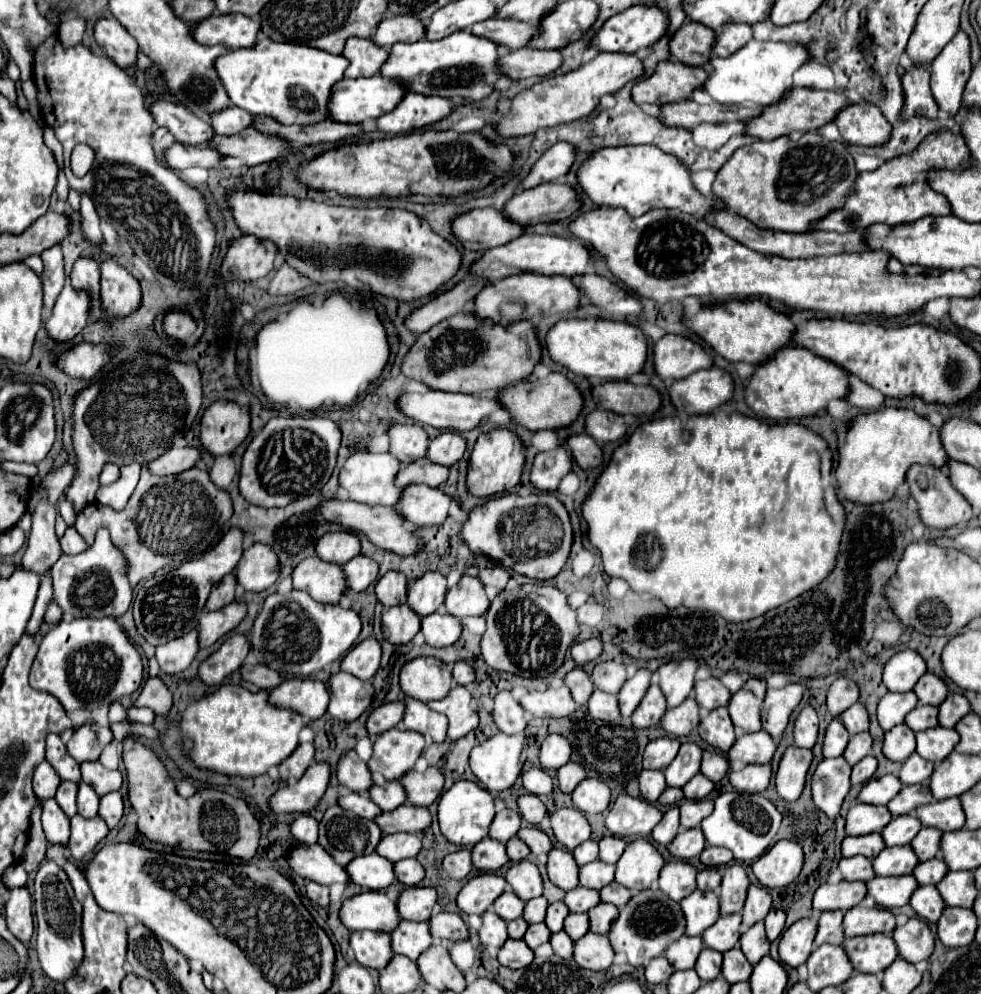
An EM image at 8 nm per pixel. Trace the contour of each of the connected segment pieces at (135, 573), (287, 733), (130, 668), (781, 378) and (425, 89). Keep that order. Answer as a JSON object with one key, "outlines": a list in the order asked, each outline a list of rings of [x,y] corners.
{"outlines":[[[[143,465],[139,485],[123,511],[113,511],[111,507],[95,501],[77,515],[75,529],[83,535],[87,545],[91,545],[97,529],[107,527],[111,541],[129,559],[127,577],[135,587],[141,579],[151,577],[163,567],[179,565],[205,553],[221,535],[223,525],[231,519],[231,515],[233,503],[229,493],[219,489],[207,471],[193,467],[181,475],[155,477],[147,471],[147,465]]],[[[221,685],[215,693],[209,693],[197,701],[191,701],[181,717],[181,731],[191,741],[191,749],[187,751],[187,759],[203,771],[213,771],[221,775],[237,775],[237,777],[257,777],[267,773],[269,767],[279,765],[287,759],[297,747],[297,735],[305,727],[305,721],[299,713],[289,709],[277,709],[267,703],[267,693],[251,693],[241,685]]],[[[113,617],[73,619],[55,625],[39,645],[29,683],[37,691],[51,693],[65,711],[97,709],[139,689],[143,663],[137,649],[129,643]]],[[[783,347],[773,353],[771,359],[755,365],[751,379],[745,383],[745,403],[765,419],[793,419],[815,415],[819,409],[825,409],[827,401],[843,399],[849,393],[849,385],[845,379],[845,369],[813,355],[807,349],[799,347]]],[[[455,31],[439,41],[415,41],[415,43],[395,43],[387,61],[381,67],[381,75],[407,85],[409,91],[421,95],[437,95],[447,99],[483,99],[491,93],[493,83],[499,79],[495,71],[499,47],[493,41],[475,37],[469,31]]]]}

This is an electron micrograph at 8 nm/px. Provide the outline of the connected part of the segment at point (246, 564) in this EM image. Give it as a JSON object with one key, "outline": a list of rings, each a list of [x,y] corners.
{"outline":[[[253,543],[243,551],[243,557],[233,573],[237,577],[237,585],[241,585],[245,591],[265,591],[279,575],[277,557],[271,547]]]}

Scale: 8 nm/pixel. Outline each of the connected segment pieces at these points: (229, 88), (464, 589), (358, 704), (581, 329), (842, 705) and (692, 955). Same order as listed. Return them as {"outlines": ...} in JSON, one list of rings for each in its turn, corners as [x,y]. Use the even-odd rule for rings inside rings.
{"outlines":[[[[257,39],[255,47],[243,47],[221,55],[215,71],[233,105],[247,109],[251,115],[269,115],[283,125],[319,123],[327,119],[327,93],[331,85],[343,79],[347,59],[343,55],[323,53],[293,43],[275,43]]],[[[461,577],[461,581],[447,591],[445,595],[445,609],[453,617],[467,617],[467,615],[483,615],[487,611],[489,599],[483,591],[483,583],[477,577]]],[[[339,671],[325,681],[331,701],[327,713],[339,721],[355,721],[367,711],[373,699],[371,681],[357,681],[357,677]]],[[[561,319],[547,331],[545,345],[555,363],[567,367],[575,375],[599,381],[627,379],[629,375],[639,373],[647,353],[647,339],[641,329],[611,319]]],[[[835,679],[827,691],[827,711],[837,717],[843,713],[843,709],[851,707],[859,697],[859,689],[853,681],[849,679]]],[[[681,937],[677,941],[673,941],[667,949],[665,949],[665,959],[671,963],[673,969],[693,969],[697,955],[703,947],[701,937]]]]}

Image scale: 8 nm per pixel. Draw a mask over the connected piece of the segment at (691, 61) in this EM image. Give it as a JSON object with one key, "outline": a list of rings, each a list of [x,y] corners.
{"outline":[[[689,21],[673,33],[673,37],[669,39],[669,51],[673,59],[685,65],[705,65],[713,39],[713,29],[707,29],[697,21]]]}

